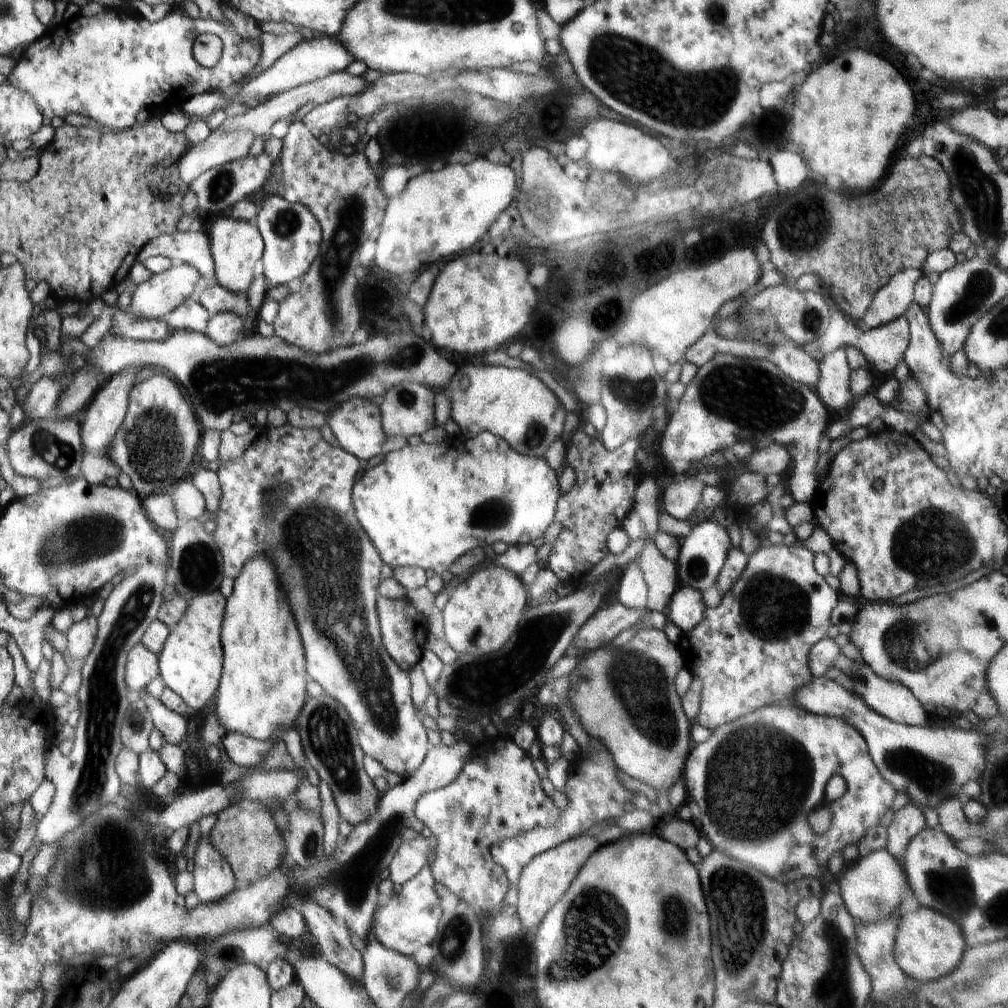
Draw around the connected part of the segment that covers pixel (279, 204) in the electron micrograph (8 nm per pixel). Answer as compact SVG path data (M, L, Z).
M277 195L264 200L256 217L256 224L265 237L265 255L262 256L264 274L272 287L287 285L306 274L318 256L322 242L321 226L307 206L300 201L291 203Z

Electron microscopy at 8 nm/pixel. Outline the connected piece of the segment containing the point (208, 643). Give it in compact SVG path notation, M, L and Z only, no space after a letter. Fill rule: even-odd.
M219 590L196 595L189 602L180 622L169 630L168 638L159 654L163 684L178 694L194 711L202 710L216 694L216 688L220 688L221 676L224 674L221 626L227 602Z

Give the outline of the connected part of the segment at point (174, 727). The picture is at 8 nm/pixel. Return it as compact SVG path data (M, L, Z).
M146 690L133 697L142 699L147 704L154 726L164 735L166 743L177 745L178 742L182 742L186 738L188 726L183 716L168 710L161 700L149 696Z

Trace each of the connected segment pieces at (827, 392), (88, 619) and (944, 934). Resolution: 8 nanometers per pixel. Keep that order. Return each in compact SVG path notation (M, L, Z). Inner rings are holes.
M844 349L825 354L819 358L819 377L814 391L828 409L845 407L852 394L849 392L849 376L852 368Z
M92 612L74 623L67 632L69 655L84 661L94 646L98 629L97 617Z
M919 907L902 914L897 925L894 958L898 966L919 982L935 981L951 973L960 963L967 944L960 925L934 909Z

